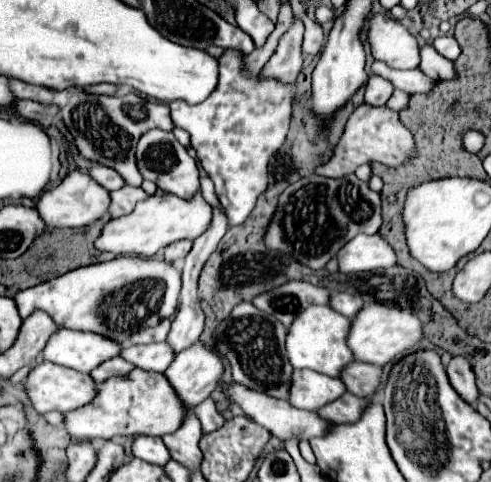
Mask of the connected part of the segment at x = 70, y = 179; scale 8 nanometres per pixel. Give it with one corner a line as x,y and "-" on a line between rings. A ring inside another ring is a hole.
71,171
57,187
43,191
35,201
35,209
37,213
41,213
41,219
47,227
87,227
99,217
103,217
107,213
107,207
109,191
95,183
83,171

